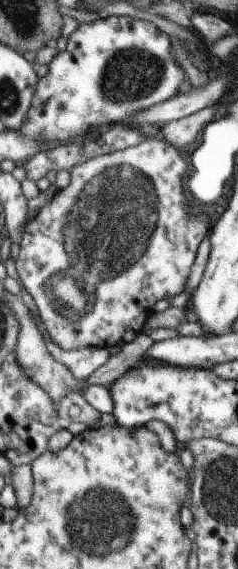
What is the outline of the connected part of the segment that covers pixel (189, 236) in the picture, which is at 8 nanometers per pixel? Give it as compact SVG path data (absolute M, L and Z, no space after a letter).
M159 137L146 138L138 146L114 151L113 154L108 153L72 169L70 185L58 191L54 199L28 223L19 245L19 255L16 261L17 273L24 289L35 301L39 314L49 330L49 338L54 344L64 350L82 350L83 348L110 348L134 342L134 339L139 337L147 326L152 307L158 301L169 301L187 289L186 286L189 285L189 278L197 261L200 245L207 240L206 235L208 235L208 231L212 231L214 225L210 225L210 217L206 213L204 215L196 213L190 207L190 201L188 201L190 197L186 197L188 192L184 189L186 173L188 173L188 163L174 145Z

